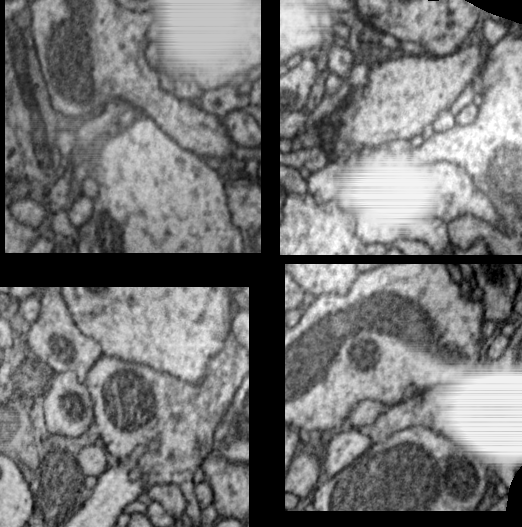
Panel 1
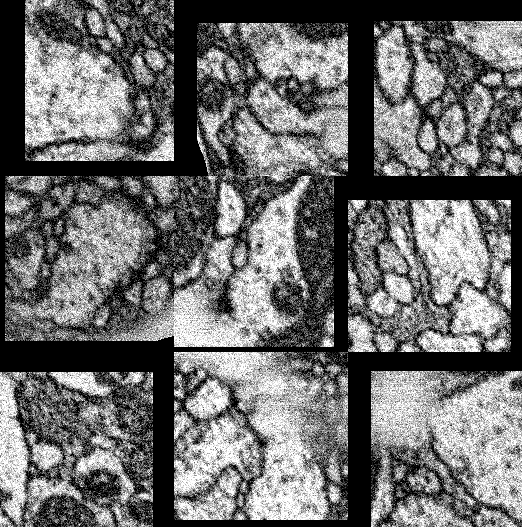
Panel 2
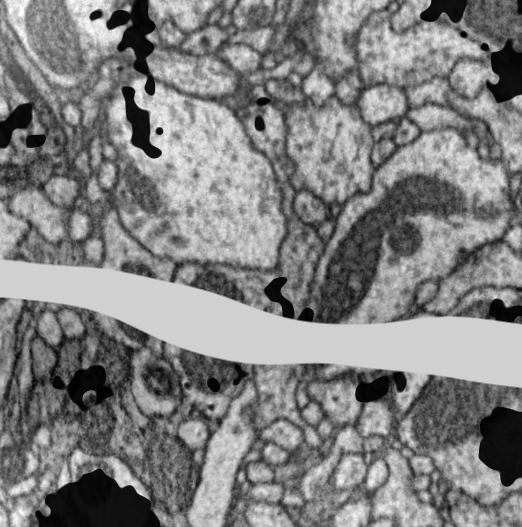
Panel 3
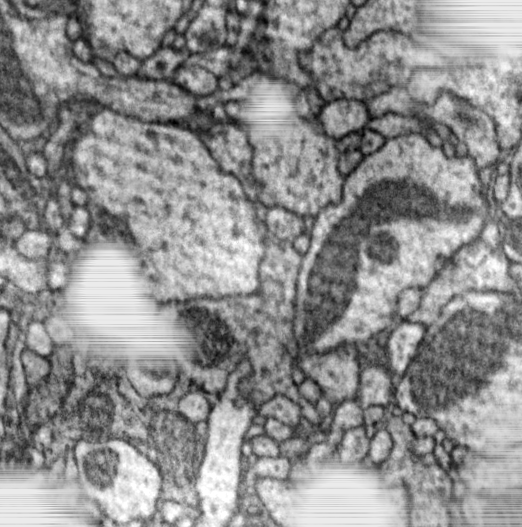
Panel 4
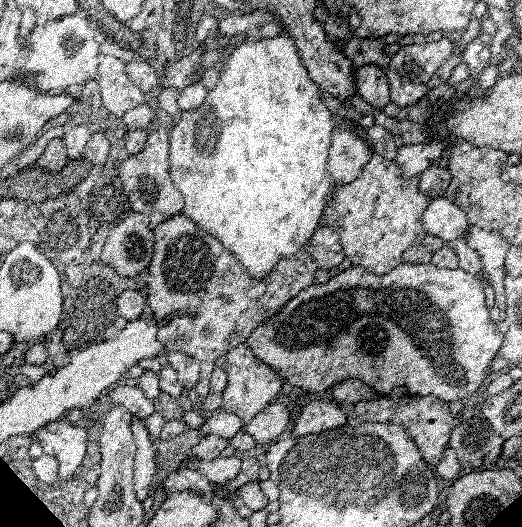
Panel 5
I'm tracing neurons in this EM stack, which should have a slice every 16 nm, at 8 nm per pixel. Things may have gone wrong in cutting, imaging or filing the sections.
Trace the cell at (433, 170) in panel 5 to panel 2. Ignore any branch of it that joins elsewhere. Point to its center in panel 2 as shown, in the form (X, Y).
(244, 394)

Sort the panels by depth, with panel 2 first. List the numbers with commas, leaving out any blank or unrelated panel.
2, 3, 4, 1, 5

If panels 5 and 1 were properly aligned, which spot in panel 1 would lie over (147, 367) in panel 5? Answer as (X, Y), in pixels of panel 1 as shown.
(133, 511)

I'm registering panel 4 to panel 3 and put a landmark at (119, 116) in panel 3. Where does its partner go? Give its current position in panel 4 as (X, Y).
(83, 157)

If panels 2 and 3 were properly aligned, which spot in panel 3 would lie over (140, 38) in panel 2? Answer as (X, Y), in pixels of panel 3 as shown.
(74, 139)

